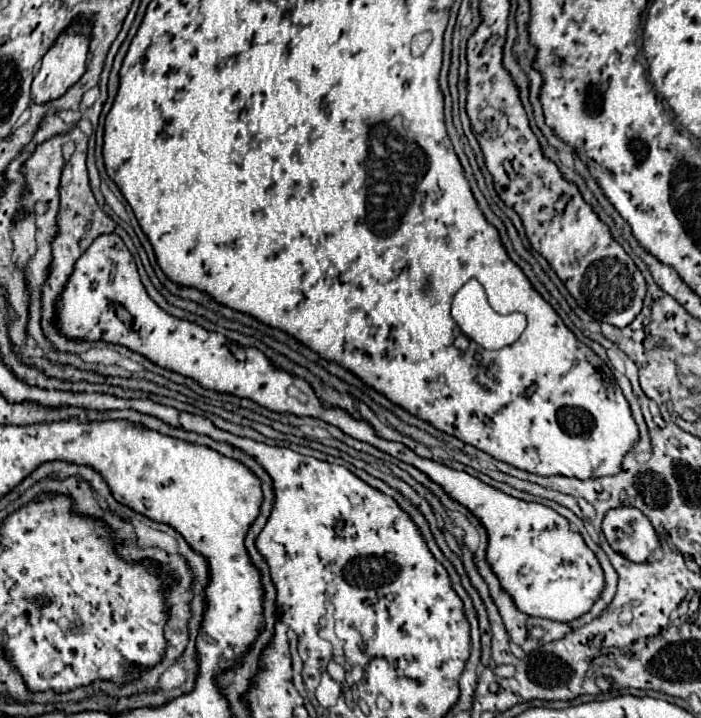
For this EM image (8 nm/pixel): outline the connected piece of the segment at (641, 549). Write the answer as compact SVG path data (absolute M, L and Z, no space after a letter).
M634 507L610 509L604 517L602 531L610 547L634 563L646 563L660 547L650 519Z

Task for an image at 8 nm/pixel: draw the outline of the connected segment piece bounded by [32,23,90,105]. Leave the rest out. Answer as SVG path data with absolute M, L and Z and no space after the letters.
M74 23L66 33L62 33L62 39L54 43L54 47L44 55L42 67L32 83L32 101L34 103L50 103L54 99L60 99L86 71L86 55L88 55L88 37L82 37L84 23Z

